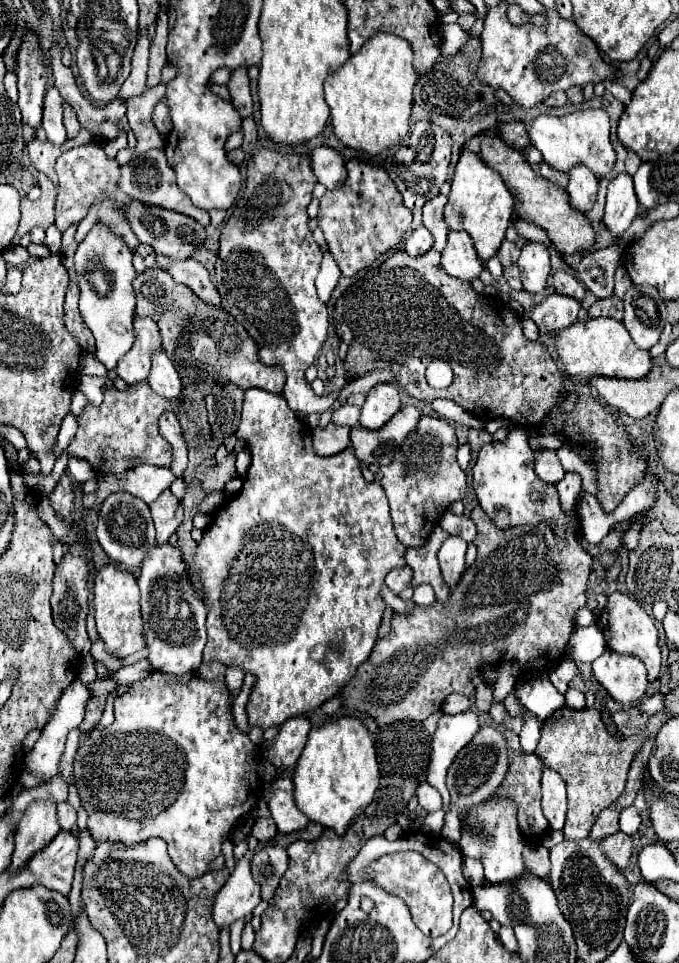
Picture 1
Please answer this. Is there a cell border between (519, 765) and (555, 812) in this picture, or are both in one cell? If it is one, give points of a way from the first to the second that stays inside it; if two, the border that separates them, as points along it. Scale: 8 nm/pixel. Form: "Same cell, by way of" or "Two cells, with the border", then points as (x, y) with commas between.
Two cells, with the border (544, 765), (542, 769), (541, 780), (542, 811), (545, 815), (546, 820), (548, 820), (549, 829)

